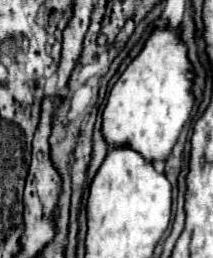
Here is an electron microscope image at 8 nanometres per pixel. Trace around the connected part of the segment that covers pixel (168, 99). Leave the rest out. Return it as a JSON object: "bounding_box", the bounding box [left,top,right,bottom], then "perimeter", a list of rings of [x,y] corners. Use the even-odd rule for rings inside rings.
{"bounding_box":[102,30,194,162],"perimeter":[[[154,30],[154,34],[148,38],[142,52],[128,64],[124,74],[116,80],[116,84],[110,90],[108,104],[102,112],[102,136],[108,142],[108,146],[130,146],[132,150],[138,150],[144,158],[150,158],[150,162],[166,160],[172,152],[172,146],[176,144],[186,120],[190,118],[194,96],[190,92],[192,88],[192,70],[190,60],[186,54],[186,46],[180,42],[178,30]]]}

